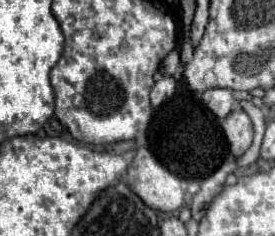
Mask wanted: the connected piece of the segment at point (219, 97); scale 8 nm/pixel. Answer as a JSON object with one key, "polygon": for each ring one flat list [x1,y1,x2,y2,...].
{"polygon":[[211,88,211,90,207,90,203,94,203,102,207,104,207,108,219,120,225,120,235,108,235,98,233,98,231,90,225,90,225,88]]}

